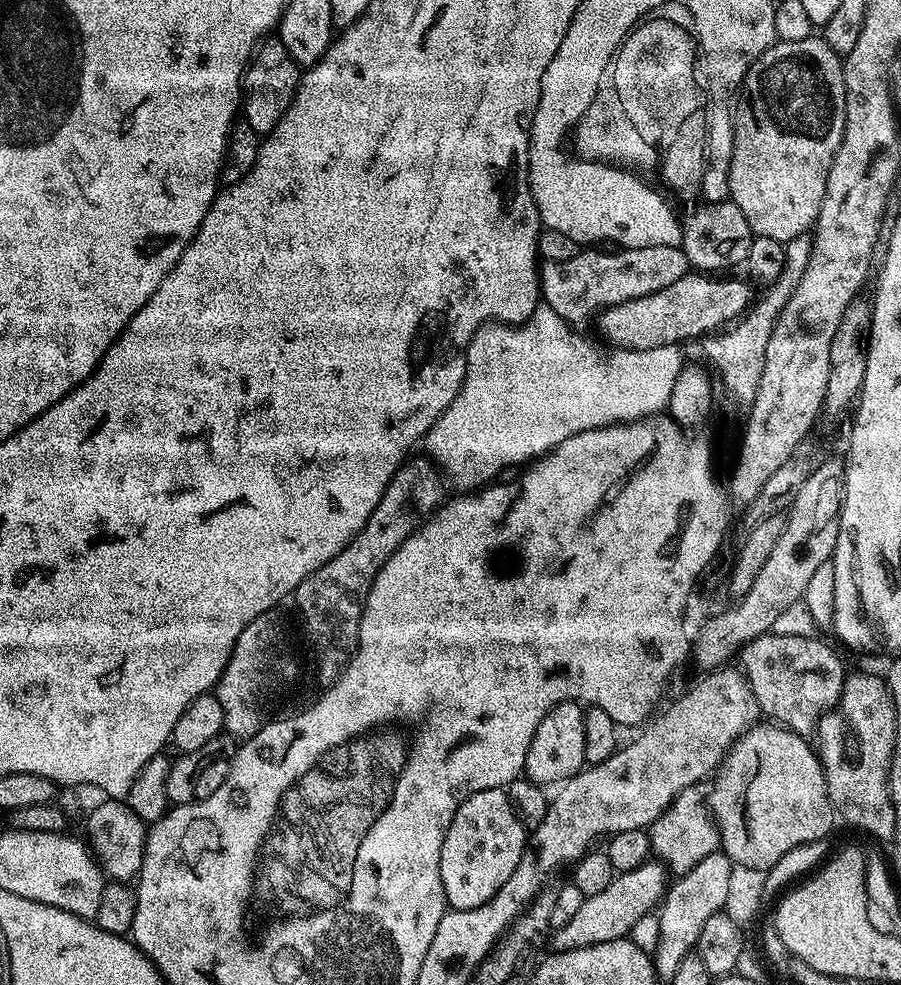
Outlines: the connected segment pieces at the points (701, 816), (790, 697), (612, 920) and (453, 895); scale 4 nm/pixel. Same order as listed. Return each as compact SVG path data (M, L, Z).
M700 784L686 786L674 802L653 823L650 829L652 838L652 851L660 857L671 869L676 868L675 875L682 877L688 873L702 858L706 858L712 852L721 847L720 830L712 815L710 796L703 792Z
M759 636L738 652L739 667L748 679L761 713L769 721L805 738L819 729L820 720L840 702L846 671L840 656L812 636Z
M650 858L638 870L613 875L610 886L593 896L585 896L582 907L566 922L566 926L555 929L550 944L553 949L565 952L574 948L585 948L602 942L625 939L639 919L663 901L670 887L670 872L659 859Z
M505 789L482 790L466 798L458 806L442 842L440 873L447 907L474 910L494 898L502 882L514 874L514 866L518 866L528 838L526 825Z

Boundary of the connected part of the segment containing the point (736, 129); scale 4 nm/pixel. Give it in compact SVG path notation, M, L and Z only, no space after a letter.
M809 38L802 42L786 42L785 40L772 44L767 50L748 67L744 82L739 89L740 101L736 104L736 113L730 116L732 121L732 157L728 171L726 191L729 192L731 203L746 214L746 222L752 227L757 237L765 240L781 242L796 242L801 239L804 231L807 233L813 227L820 213L822 198L826 194L826 178L830 174L830 166L834 162L834 154L842 142L842 134L846 126L846 78L844 77L844 61L823 38Z

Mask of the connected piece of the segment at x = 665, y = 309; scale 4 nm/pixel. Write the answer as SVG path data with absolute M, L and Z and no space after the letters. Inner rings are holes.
M712 274L683 276L678 278L678 282L646 298L608 308L600 313L598 323L601 330L609 336L607 339L616 346L650 349L667 344L683 345L683 340L692 340L700 335L703 337L731 325L741 319L753 303L754 292L752 296L752 288L746 281L716 279L720 278Z

